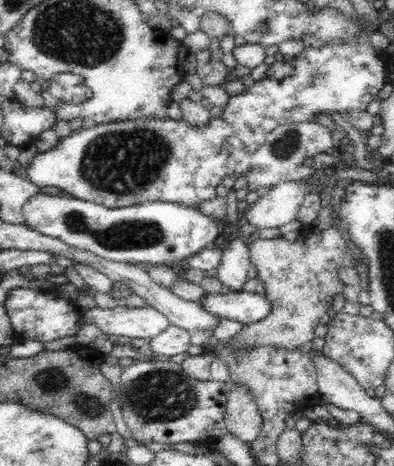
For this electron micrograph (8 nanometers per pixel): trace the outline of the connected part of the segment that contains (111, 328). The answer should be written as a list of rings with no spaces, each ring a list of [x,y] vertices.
[[[141,302],[131,307],[124,305],[112,309],[99,306],[90,308],[86,310],[84,320],[80,316],[80,323],[94,324],[108,336],[114,334],[146,341],[159,336],[171,326],[166,315],[148,305],[143,306]]]

